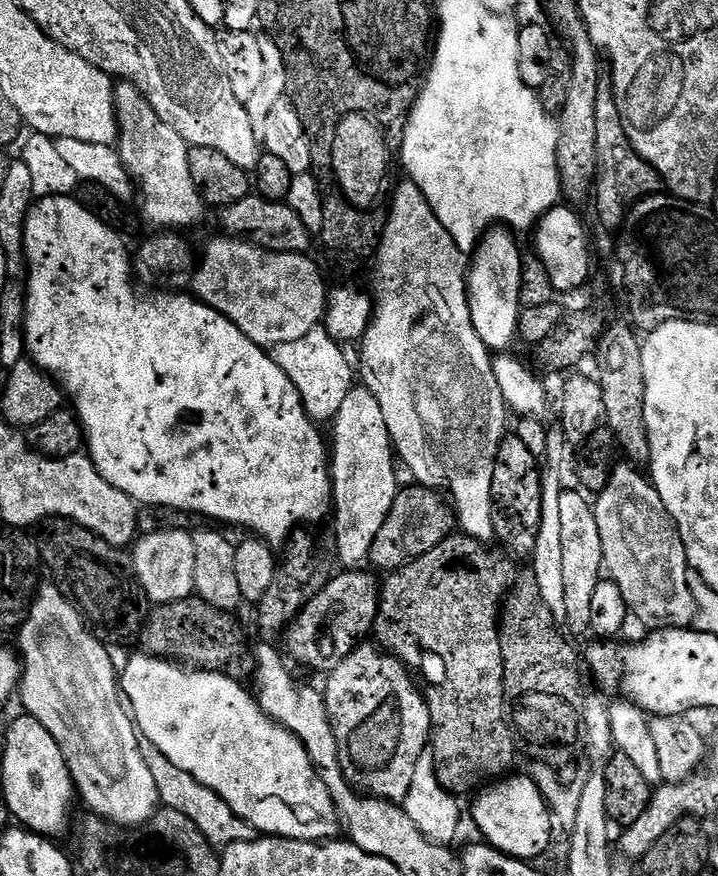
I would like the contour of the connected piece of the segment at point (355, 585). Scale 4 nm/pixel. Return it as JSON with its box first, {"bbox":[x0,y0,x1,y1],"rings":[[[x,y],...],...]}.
{"bbox":[284,568,382,674],"rings":[[[356,568],[333,575],[321,591],[307,599],[284,634],[294,661],[321,674],[330,673],[371,635],[380,609],[382,586],[375,573],[360,571],[364,570]]]}

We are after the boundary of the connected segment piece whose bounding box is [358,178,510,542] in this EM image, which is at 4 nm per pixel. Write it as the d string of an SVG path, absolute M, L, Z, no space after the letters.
M407 178L396 188L392 196L392 205L386 211L384 233L380 239L380 249L376 251L374 265L376 264L376 281L372 288L374 293L374 307L372 310L371 324L363 336L360 349L360 364L358 360L358 376L362 379L363 387L366 387L378 398L378 406L382 406L382 418L386 418L388 433L392 435L392 446L399 463L404 464L412 471L412 476L417 485L425 488L433 488L435 492L443 494L454 505L454 515L459 531L466 536L472 536L475 540L492 542L496 540L496 531L492 521L492 483L494 482L494 462L498 458L498 448L502 446L504 437L509 435L508 418L509 407L505 404L502 390L499 389L498 381L494 376L492 365L493 353L484 345L482 338L478 338L478 330L474 330L474 322L468 305L468 274L470 271L469 257L450 238L450 230L438 222L438 214L430 210L430 202L426 202L426 194L418 190L414 181Z

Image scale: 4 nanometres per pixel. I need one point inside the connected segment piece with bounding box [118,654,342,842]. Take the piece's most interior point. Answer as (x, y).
(207, 724)

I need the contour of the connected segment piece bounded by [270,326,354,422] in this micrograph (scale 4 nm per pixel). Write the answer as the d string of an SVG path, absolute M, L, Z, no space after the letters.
M324 326L310 330L306 338L298 338L295 342L286 342L271 349L272 360L286 374L286 378L294 382L304 408L308 411L308 417L312 420L317 422L335 420L338 406L342 406L346 394L354 387L354 364L344 357L343 351L345 349L332 340Z

